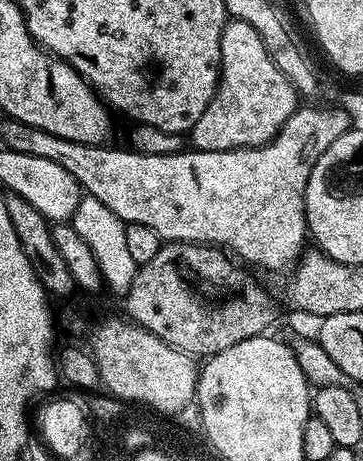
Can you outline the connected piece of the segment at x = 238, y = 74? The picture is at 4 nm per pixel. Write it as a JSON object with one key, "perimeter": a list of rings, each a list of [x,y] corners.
{"perimeter":[[[237,20],[227,21],[220,36],[220,60],[222,65],[218,76],[218,87],[208,104],[204,108],[204,116],[196,120],[196,124],[188,132],[196,150],[239,150],[242,146],[262,146],[271,142],[280,132],[280,128],[300,106],[300,95],[294,85],[287,80],[284,72],[276,68],[276,64],[268,56],[264,48],[264,40],[252,28],[252,24],[244,24]]]}

